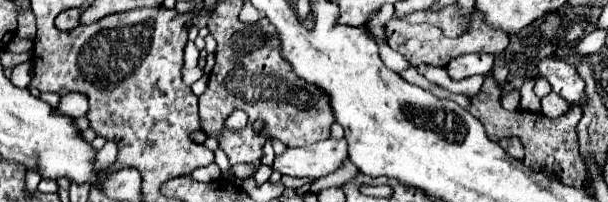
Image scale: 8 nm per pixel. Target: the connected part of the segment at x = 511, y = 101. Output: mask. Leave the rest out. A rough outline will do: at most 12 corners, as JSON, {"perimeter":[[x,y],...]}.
{"perimeter":[[510,89],[502,97],[502,107],[516,111],[520,107],[520,91]]}

